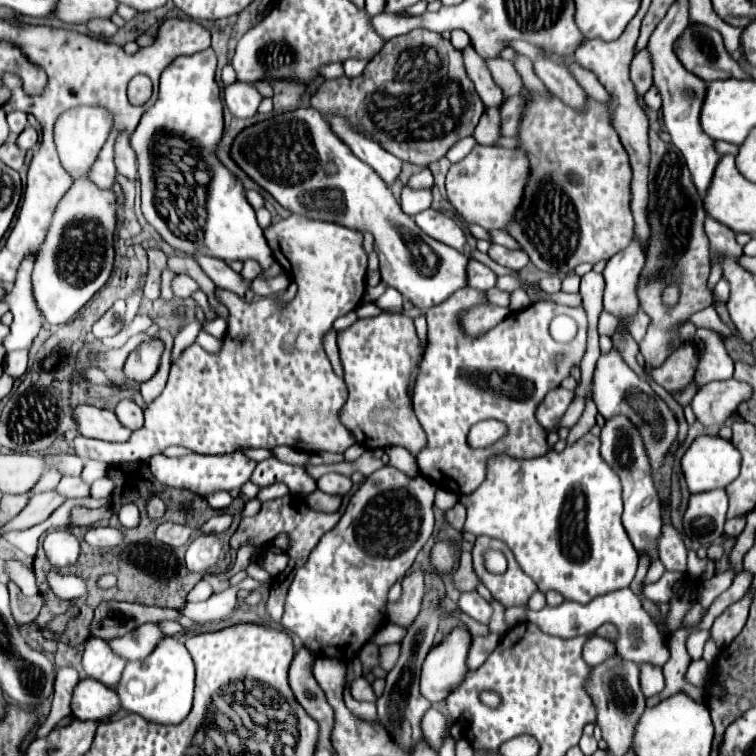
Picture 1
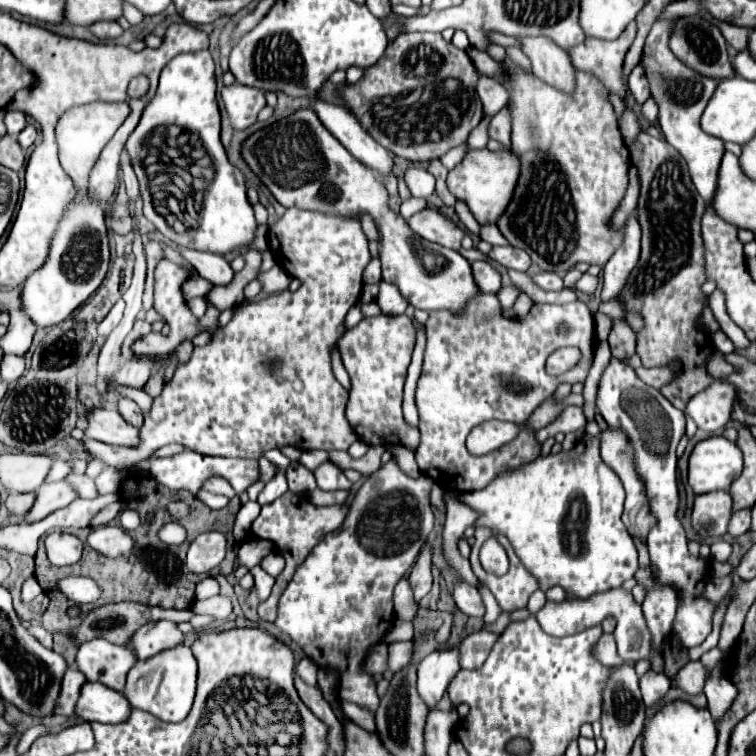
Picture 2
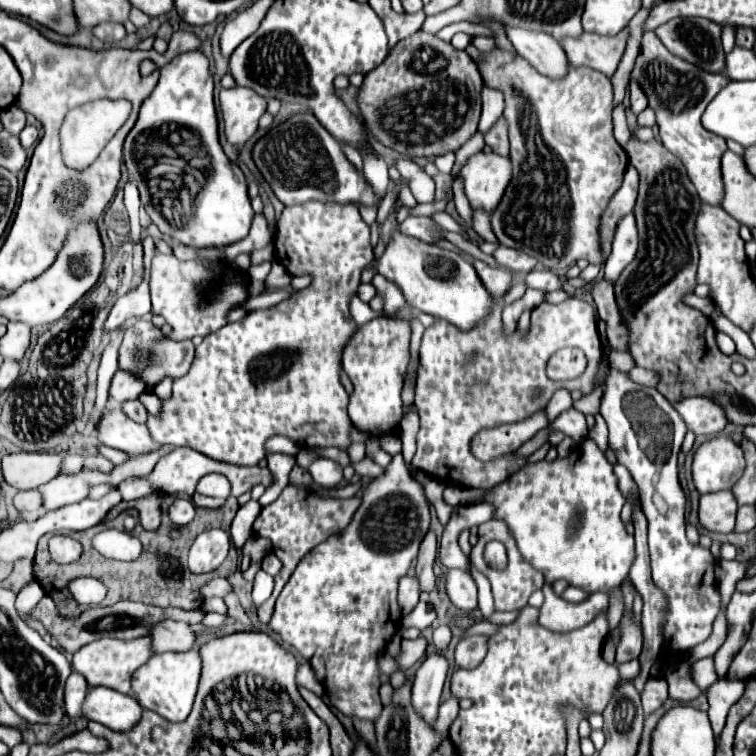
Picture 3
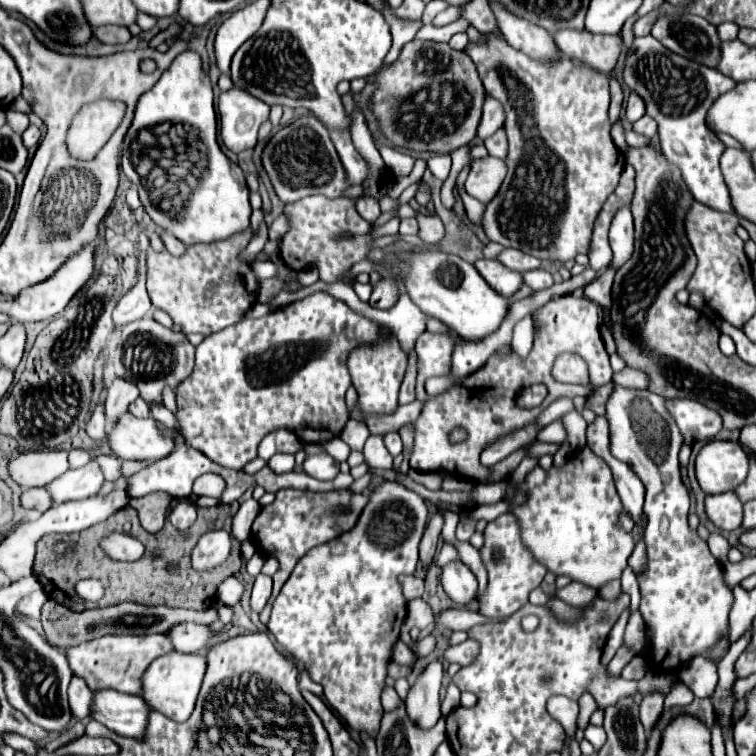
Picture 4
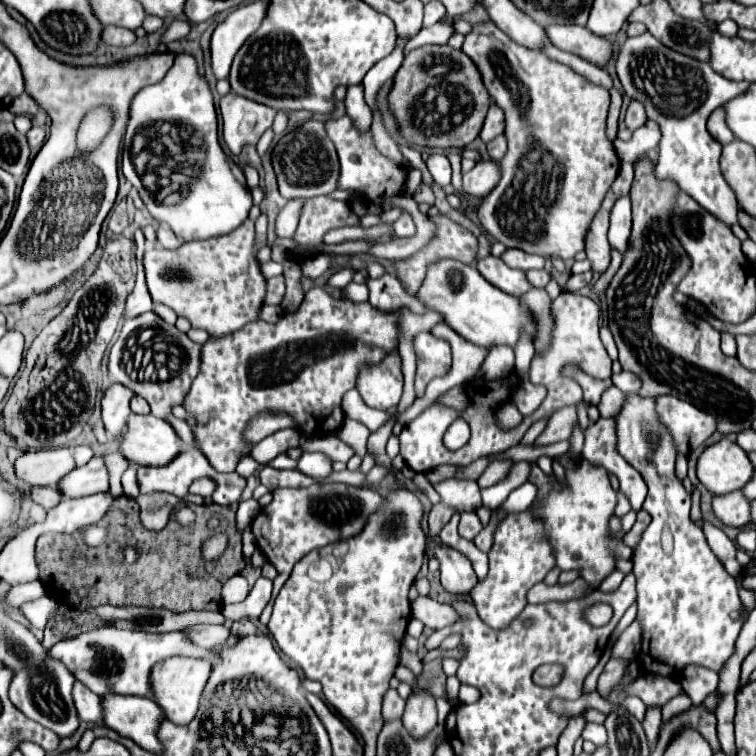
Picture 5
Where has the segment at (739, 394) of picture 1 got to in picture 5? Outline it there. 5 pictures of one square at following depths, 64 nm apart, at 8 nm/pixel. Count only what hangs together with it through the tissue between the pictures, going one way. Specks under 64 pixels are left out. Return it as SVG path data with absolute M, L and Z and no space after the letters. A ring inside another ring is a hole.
M658 396L656 410L660 412L660 422L664 422L676 438L678 452L688 454L716 432L716 418L686 400Z

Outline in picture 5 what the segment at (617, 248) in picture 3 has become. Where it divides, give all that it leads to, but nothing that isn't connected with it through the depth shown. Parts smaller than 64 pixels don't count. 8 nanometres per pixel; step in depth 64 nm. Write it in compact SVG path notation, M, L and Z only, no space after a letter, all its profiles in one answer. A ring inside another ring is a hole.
M624 196L616 202L612 208L610 216L610 230L608 230L608 240L614 250L618 250L622 256L628 250L628 238L630 238L630 228L632 228L632 216L630 216L630 196Z

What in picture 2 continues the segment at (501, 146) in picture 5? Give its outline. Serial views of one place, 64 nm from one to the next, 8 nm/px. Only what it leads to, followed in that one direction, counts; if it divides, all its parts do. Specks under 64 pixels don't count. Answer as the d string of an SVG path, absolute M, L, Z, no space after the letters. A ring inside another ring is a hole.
M504 106L490 122L490 138L492 140L498 140L506 146L510 146L510 126L512 124L512 118L510 118L510 108Z

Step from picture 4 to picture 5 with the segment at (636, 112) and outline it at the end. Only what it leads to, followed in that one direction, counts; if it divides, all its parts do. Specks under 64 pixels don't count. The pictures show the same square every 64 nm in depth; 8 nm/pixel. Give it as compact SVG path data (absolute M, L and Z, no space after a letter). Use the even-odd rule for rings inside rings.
M630 100L628 110L626 110L626 126L630 130L636 130L638 126L642 126L646 122L646 112L644 106L638 100Z

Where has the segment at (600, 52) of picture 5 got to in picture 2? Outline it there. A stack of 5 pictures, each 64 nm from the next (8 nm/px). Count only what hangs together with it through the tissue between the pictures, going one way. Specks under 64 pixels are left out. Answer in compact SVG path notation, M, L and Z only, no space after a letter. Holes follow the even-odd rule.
M632 20L628 28L620 34L620 38L608 42L600 38L586 38L584 44L572 48L570 58L576 70L584 70L594 74L604 88L612 94L620 96L626 102L628 84L622 80L624 72L624 56L636 38L636 22Z

